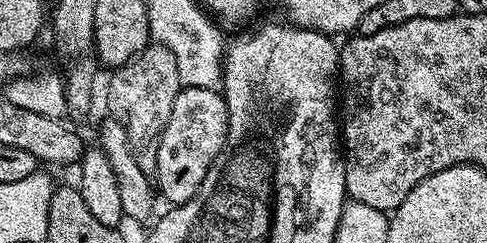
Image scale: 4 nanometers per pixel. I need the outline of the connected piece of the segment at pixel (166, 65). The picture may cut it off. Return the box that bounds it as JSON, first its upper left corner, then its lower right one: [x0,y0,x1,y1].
[105,42,183,178]

